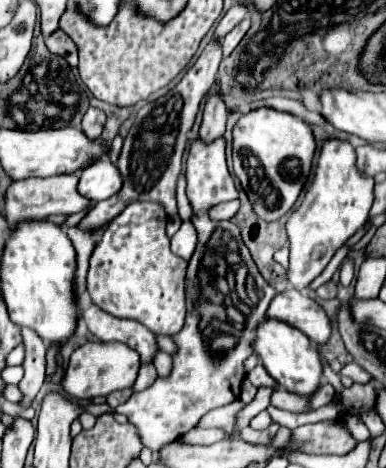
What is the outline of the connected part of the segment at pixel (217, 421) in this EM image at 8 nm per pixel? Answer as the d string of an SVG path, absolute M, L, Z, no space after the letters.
M235 400L227 406L221 406L221 408L215 408L211 412L207 412L201 420L199 420L199 428L223 428L227 432L227 436L233 432L235 428L235 414L243 408L243 402L241 400Z

